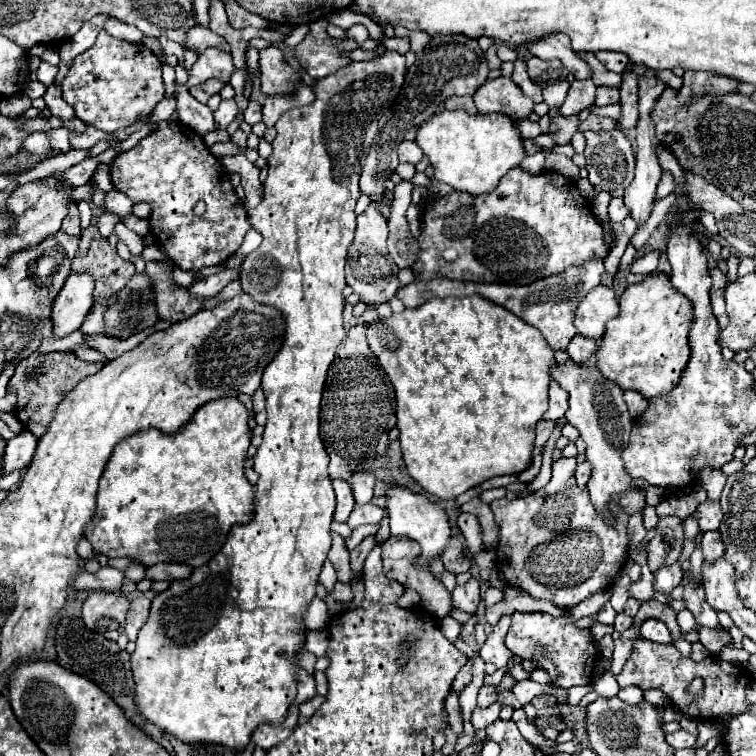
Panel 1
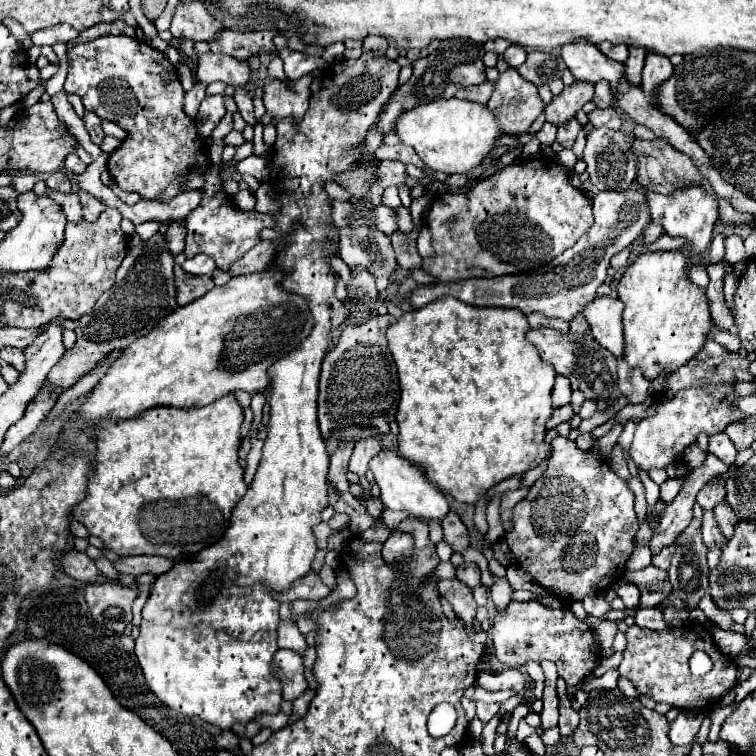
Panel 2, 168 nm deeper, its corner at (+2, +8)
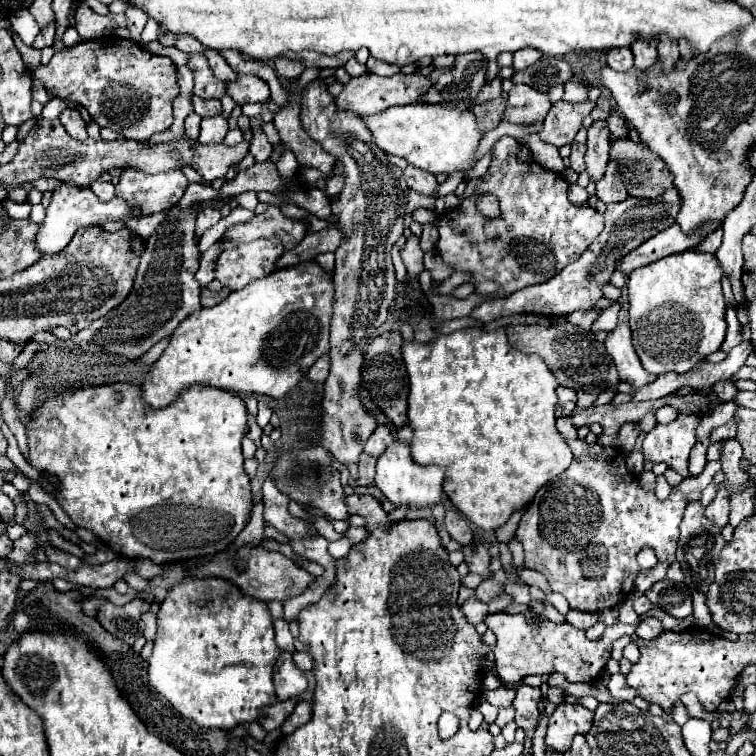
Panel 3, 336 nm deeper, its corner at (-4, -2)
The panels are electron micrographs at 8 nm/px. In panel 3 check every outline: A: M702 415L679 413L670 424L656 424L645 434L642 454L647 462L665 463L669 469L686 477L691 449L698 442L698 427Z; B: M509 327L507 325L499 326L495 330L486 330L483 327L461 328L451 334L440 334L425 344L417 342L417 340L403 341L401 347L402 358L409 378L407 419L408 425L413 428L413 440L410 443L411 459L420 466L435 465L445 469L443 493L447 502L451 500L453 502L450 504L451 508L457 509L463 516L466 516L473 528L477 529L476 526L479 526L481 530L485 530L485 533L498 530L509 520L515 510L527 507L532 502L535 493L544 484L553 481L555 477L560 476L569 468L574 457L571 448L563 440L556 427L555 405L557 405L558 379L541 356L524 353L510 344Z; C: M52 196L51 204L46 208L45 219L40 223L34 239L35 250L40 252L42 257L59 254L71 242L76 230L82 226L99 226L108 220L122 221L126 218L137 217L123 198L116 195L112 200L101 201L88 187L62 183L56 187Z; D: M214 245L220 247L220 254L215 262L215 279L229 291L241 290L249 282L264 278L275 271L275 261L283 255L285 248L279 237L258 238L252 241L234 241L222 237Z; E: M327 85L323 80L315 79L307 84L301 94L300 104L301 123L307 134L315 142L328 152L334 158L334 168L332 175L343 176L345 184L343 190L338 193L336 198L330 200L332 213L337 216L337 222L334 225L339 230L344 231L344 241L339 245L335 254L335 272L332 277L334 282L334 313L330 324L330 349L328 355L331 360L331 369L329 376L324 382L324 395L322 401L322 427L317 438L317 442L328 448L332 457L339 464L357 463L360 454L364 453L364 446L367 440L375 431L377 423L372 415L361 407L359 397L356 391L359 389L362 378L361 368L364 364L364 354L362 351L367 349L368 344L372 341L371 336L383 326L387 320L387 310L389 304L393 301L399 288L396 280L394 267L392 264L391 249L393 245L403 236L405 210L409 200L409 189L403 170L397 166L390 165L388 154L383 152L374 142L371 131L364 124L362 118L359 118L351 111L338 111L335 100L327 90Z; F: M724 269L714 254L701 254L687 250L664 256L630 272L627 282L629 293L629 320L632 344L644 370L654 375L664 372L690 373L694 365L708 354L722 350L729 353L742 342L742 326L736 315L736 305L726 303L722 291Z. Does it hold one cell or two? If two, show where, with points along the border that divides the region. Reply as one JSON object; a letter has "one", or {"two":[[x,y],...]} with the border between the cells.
{"A":"one","B":"one","C":"one","D":"one","E":"one","F":{"two":[[727,304],[724,311],[726,327],[723,340],[719,346],[720,349]]}}

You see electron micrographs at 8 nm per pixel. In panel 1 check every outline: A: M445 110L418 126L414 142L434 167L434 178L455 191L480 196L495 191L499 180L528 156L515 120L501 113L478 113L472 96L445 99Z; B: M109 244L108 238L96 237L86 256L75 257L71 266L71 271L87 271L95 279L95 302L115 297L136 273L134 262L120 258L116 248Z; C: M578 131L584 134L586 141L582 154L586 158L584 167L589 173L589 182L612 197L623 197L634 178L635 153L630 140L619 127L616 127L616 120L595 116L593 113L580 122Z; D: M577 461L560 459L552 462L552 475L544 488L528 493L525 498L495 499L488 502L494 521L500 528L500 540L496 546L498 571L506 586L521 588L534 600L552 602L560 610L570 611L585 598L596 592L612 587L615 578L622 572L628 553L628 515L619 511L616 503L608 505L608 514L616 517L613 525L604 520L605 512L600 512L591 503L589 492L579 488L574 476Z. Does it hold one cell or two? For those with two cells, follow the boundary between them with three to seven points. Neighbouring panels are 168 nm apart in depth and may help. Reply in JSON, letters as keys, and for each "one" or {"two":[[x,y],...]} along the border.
{"A":{"two":[[446,109],[463,109],[472,114],[478,113]]},"B":"one","C":{"two":[[615,127],[606,130],[586,129],[581,132]]},"D":"one"}

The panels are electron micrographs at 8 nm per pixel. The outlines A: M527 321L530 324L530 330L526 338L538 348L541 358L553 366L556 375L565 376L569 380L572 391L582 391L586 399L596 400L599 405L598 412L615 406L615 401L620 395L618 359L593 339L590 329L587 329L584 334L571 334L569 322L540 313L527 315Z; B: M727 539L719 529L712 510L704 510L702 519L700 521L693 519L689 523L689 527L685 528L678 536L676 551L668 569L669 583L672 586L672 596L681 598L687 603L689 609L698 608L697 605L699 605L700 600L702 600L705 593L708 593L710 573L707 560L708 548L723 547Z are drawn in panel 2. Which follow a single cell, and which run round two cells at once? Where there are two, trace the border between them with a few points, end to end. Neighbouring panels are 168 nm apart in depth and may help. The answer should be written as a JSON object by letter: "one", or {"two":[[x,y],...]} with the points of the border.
{"A":{"two":[[530,328],[544,326],[553,327],[561,331],[569,331]]},"B":{"two":[[701,521],[702,541],[708,547]]}}

